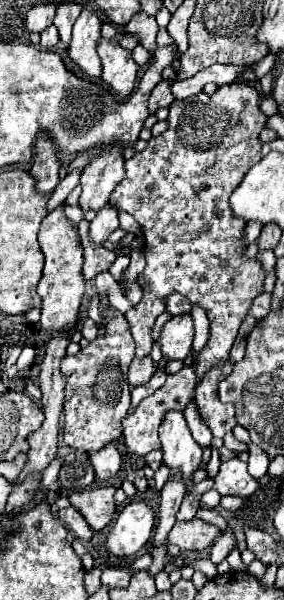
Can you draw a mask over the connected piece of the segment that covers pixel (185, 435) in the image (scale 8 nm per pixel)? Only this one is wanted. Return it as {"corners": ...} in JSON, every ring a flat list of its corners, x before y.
{"corners":[[166,412,160,424,160,442,164,452,164,462,168,468,178,468,184,472,186,488,192,490,190,476,198,470,202,460,202,448,192,438,182,412]]}

